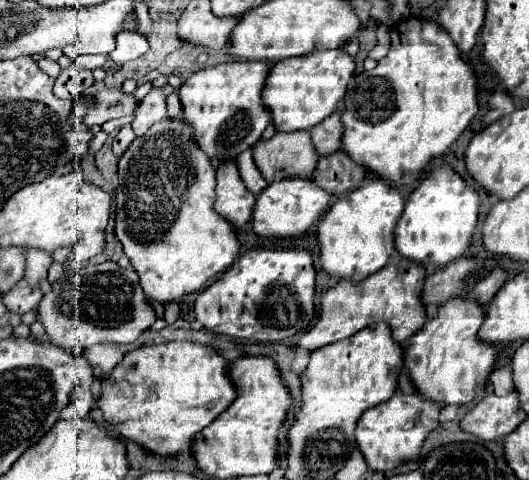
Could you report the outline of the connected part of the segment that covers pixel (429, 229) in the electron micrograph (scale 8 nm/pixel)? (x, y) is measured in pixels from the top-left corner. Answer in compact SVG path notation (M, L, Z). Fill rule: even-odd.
M441 165L429 173L427 179L411 193L405 211L395 229L395 247L401 255L419 261L423 265L447 265L461 257L473 237L479 219L481 197L477 189L447 165Z

